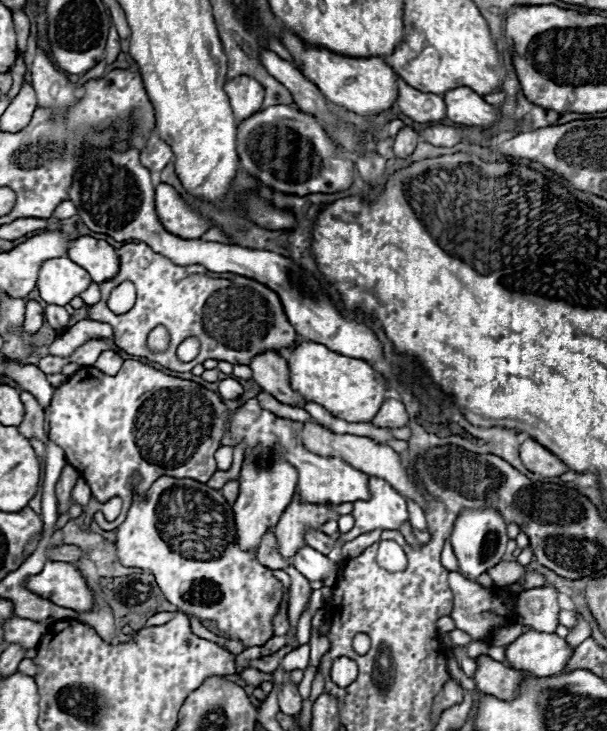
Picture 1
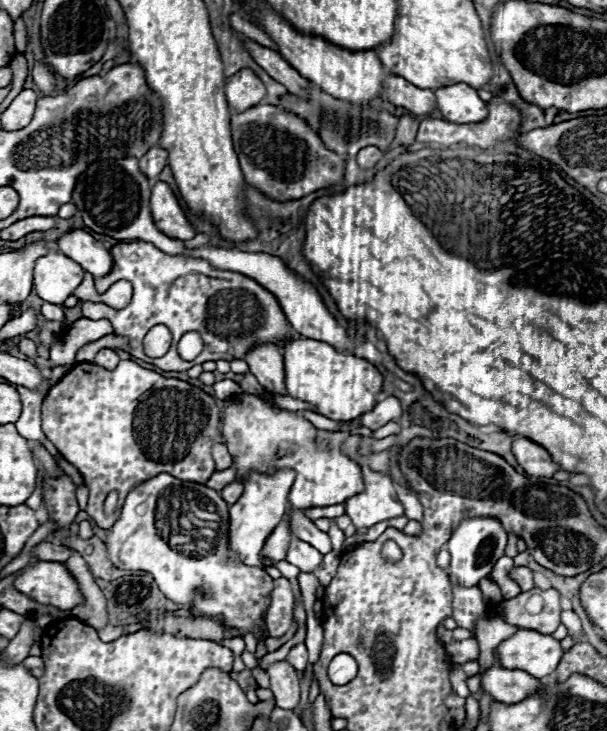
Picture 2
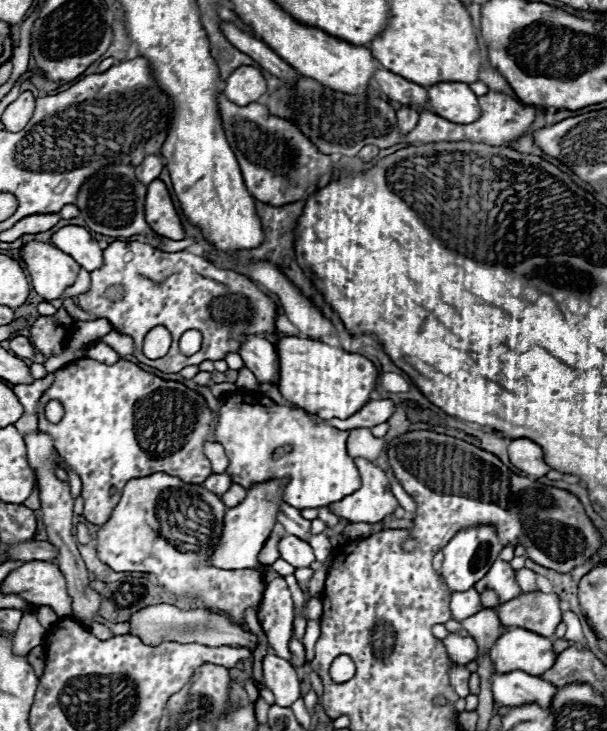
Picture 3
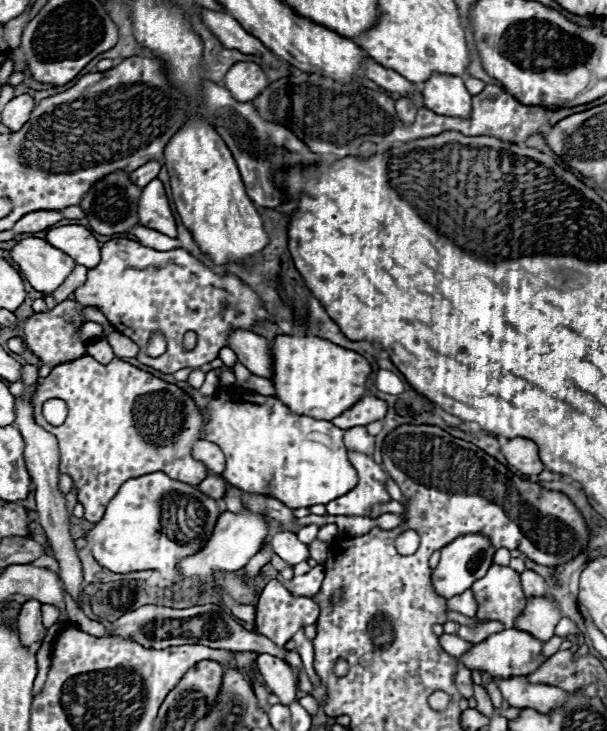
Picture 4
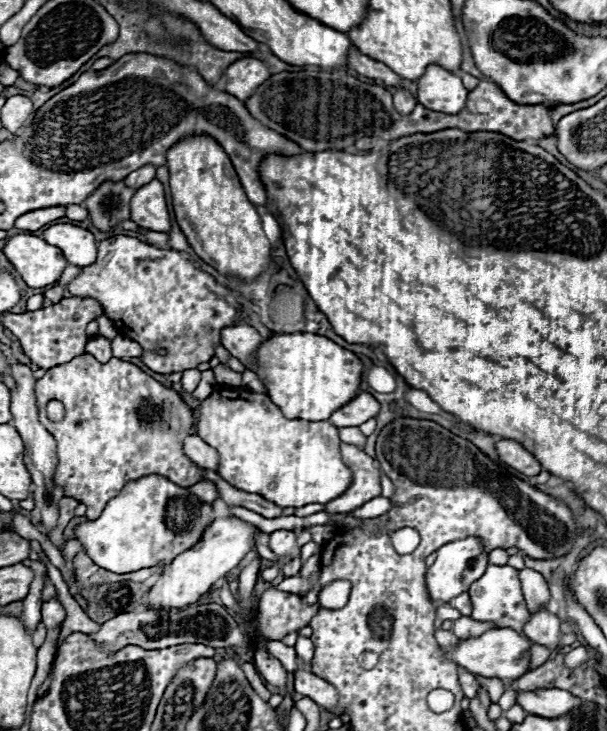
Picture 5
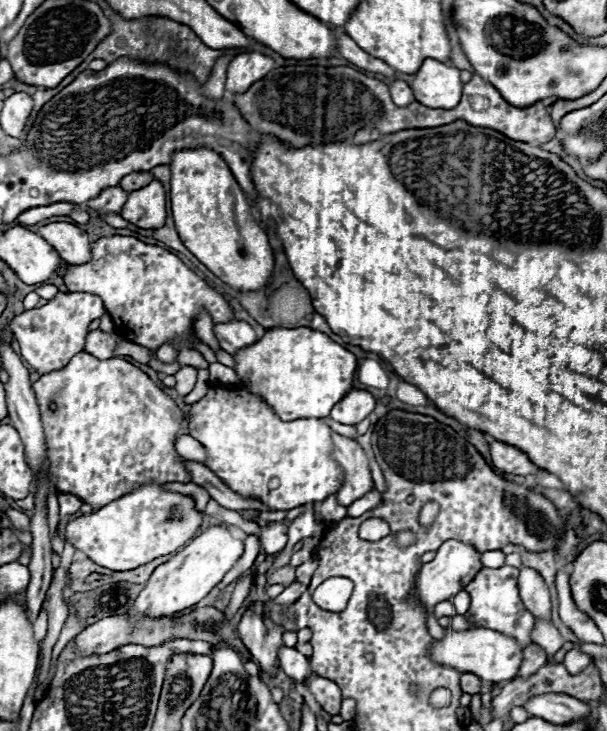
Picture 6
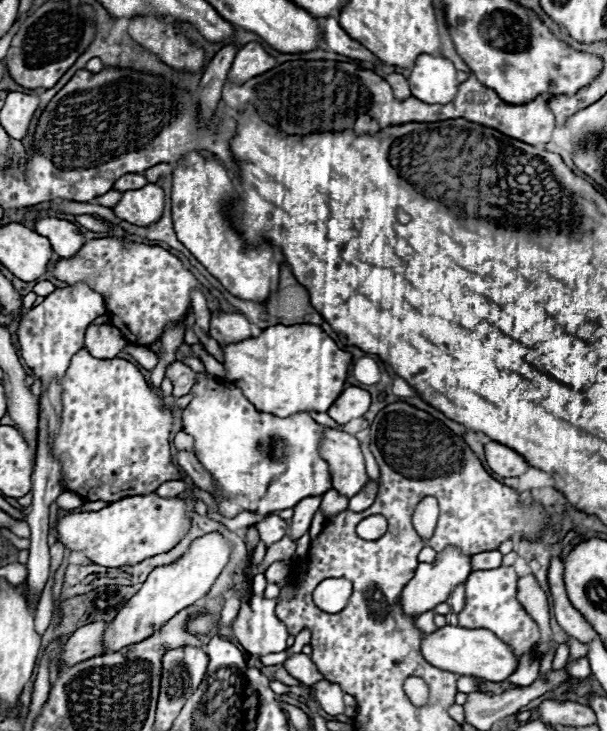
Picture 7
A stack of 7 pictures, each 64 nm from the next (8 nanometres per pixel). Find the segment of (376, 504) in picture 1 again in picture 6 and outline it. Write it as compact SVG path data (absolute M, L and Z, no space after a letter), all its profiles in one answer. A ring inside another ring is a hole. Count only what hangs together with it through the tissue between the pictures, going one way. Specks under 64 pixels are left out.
M334 434L334 458L344 468L344 484L336 496L336 502L348 508L352 502L360 500L374 490L374 480L370 472L368 456L356 440Z

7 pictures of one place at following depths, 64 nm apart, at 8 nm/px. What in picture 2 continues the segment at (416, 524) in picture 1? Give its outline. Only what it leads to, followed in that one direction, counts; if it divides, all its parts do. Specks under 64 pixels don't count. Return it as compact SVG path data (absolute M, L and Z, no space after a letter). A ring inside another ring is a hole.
M396 484L396 490L398 490L398 498L404 504L404 514L408 516L408 520L422 522L422 504L418 496L412 490L408 490L404 484Z

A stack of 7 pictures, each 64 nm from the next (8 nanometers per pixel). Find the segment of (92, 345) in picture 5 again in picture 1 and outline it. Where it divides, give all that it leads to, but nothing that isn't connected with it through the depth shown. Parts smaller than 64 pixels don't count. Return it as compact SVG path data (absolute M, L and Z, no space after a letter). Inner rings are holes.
M104 350L104 352L98 356L94 368L98 368L100 372L104 372L104 374L108 374L108 376L114 376L114 374L122 368L122 362L124 362L124 360L122 360L114 350Z

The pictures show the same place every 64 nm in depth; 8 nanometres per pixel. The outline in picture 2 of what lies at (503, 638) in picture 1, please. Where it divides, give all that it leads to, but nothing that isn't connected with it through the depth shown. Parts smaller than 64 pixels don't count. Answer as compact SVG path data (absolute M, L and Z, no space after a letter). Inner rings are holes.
M488 616L482 618L478 622L478 628L474 632L474 638L480 644L480 670L484 672L486 668L490 668L496 660L494 660L494 648L498 648L506 638L510 638L518 628L512 624L506 624L502 618L498 616Z

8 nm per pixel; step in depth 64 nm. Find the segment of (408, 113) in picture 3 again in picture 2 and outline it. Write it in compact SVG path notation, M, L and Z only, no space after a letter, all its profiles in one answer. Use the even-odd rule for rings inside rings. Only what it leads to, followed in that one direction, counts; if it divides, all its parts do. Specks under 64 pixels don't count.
M402 116L400 118L400 124L398 124L398 132L396 132L396 140L394 144L402 146L402 148L408 148L416 142L416 132L418 132L418 118L412 118L412 116Z

